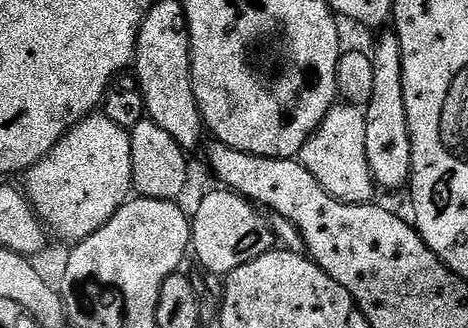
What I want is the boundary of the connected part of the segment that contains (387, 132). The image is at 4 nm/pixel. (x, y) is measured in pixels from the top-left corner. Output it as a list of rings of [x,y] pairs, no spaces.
[[[383,32],[376,44],[375,50],[370,51],[373,64],[373,96],[367,101],[365,113],[367,115],[367,155],[369,156],[369,168],[371,175],[375,177],[376,187],[387,190],[399,190],[408,185],[411,180],[411,133],[409,132],[409,120],[405,112],[405,84],[403,83],[403,57],[401,56],[401,44],[399,37],[393,32]]]

